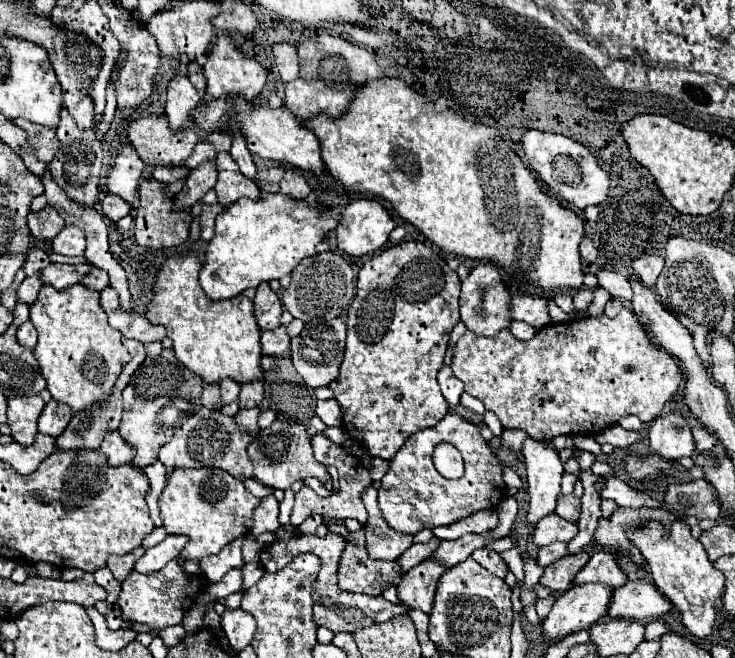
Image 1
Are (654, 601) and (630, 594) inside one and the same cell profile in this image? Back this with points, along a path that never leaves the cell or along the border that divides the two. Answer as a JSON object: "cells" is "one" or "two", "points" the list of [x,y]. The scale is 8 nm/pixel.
{"cells":"one","points":[[642,600]]}

